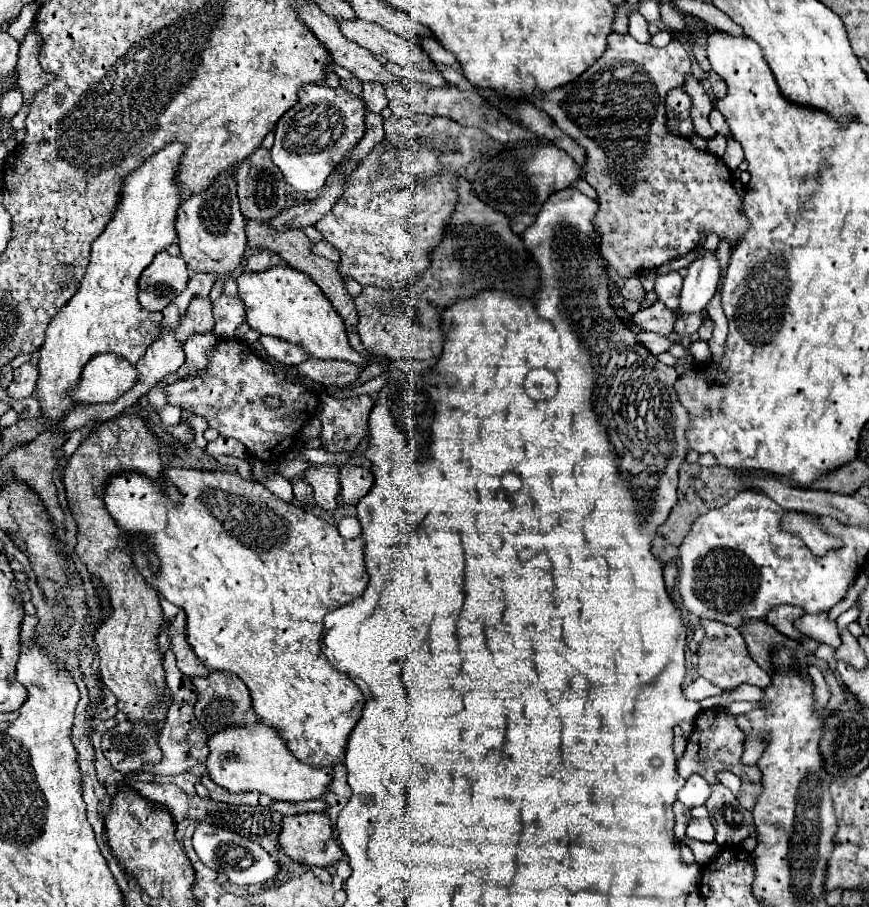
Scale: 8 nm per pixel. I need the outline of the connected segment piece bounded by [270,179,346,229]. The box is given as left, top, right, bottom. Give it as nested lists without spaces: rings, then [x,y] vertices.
[[[340,179],[336,183],[324,185],[322,193],[316,199],[298,203],[294,207],[288,207],[284,211],[280,211],[280,215],[276,215],[270,225],[274,229],[286,229],[286,227],[308,227],[314,225],[336,201],[338,197],[342,197],[346,187],[346,179]]]

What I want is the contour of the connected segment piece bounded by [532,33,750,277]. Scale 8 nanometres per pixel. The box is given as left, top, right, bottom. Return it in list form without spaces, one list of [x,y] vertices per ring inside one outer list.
[[[612,33],[608,43],[606,55],[582,73],[580,79],[550,91],[546,97],[536,95],[532,101],[538,109],[546,111],[564,133],[586,149],[586,181],[600,197],[600,209],[594,215],[592,225],[602,237],[602,257],[622,277],[628,277],[638,275],[644,269],[656,269],[662,263],[690,253],[702,235],[716,233],[736,247],[744,239],[750,223],[742,211],[742,199],[734,191],[730,169],[720,157],[708,151],[700,153],[686,139],[666,133],[664,97],[670,89],[684,85],[684,79],[690,73],[688,51],[678,39],[672,39],[666,47],[658,49],[652,45],[638,45],[628,33]]]

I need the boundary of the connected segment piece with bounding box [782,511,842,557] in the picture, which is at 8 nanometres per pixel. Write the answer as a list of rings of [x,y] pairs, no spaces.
[[[788,511],[782,517],[782,529],[798,535],[804,545],[814,553],[814,555],[826,555],[832,549],[840,549],[842,547],[842,539],[832,537],[830,533],[826,533],[820,523],[814,519],[814,515],[804,513],[804,511]]]

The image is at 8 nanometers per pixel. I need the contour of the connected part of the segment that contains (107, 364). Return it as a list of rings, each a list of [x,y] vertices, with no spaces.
[[[102,353],[90,359],[82,371],[80,387],[70,395],[80,403],[114,403],[138,381],[136,365],[116,353]]]

